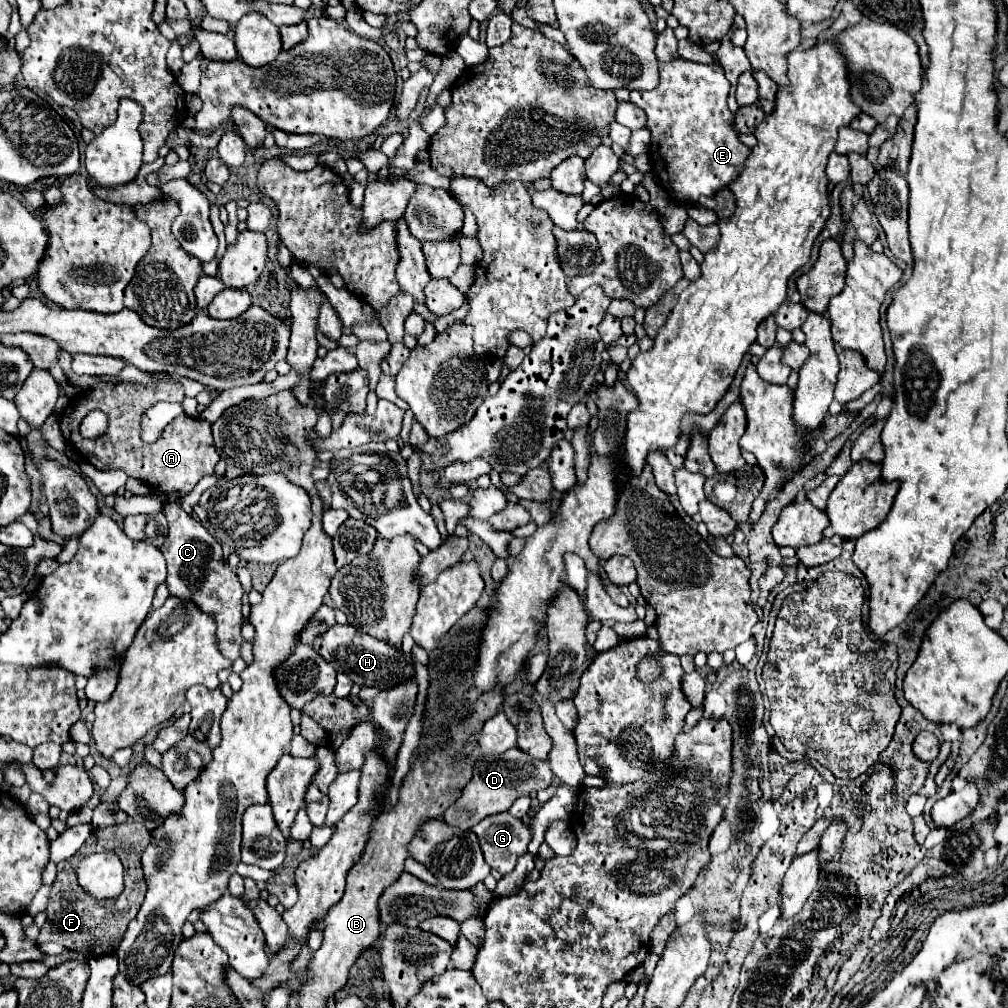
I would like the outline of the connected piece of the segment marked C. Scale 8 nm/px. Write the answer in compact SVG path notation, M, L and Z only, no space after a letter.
M164 495L162 511L168 521L168 537L160 551L166 557L168 565L168 579L170 579L170 595L184 597L194 601L202 611L214 615L216 619L216 637L218 649L228 659L236 661L240 657L242 645L242 585L238 575L224 563L220 543L202 527L198 519L192 519L180 505L180 495Z

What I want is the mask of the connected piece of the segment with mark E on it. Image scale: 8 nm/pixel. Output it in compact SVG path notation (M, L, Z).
M686 59L658 63L660 83L652 91L632 91L630 103L646 113L650 131L650 159L660 185L676 203L696 203L698 195L712 197L744 169L750 147L738 141L732 125L734 113L728 111L726 99L730 83L718 63L700 65Z

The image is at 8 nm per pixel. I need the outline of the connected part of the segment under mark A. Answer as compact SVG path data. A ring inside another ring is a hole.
M156 373L154 385L106 383L78 393L60 415L60 427L68 443L80 453L84 453L84 457L96 469L102 471L124 469L130 477L146 481L152 489L158 489L162 493L176 491L180 495L188 495L204 475L214 475L214 467L220 459L212 441L210 425L202 419L178 415L174 421L170 421L170 425L164 429L162 437L156 443L148 445L140 439L140 413L144 413L156 401L182 401L182 399L184 399L184 387L176 383L176 379L170 373ZM94 409L100 409L110 417L108 433L100 439L82 439L78 435L78 423L86 413Z

